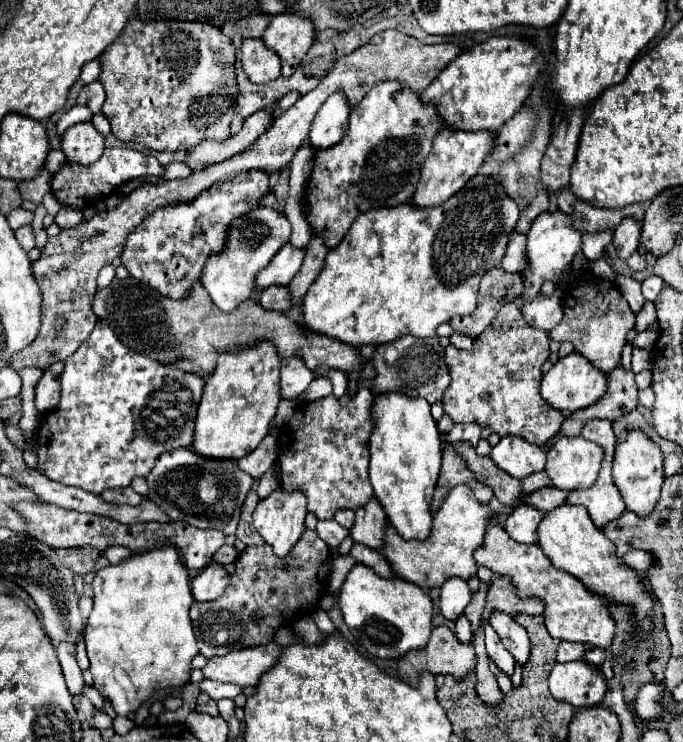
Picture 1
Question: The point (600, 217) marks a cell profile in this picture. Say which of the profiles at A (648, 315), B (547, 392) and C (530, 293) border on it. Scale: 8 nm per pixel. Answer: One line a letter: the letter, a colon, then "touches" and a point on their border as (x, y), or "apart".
A: apart
B: apart
C: touches (571, 220)

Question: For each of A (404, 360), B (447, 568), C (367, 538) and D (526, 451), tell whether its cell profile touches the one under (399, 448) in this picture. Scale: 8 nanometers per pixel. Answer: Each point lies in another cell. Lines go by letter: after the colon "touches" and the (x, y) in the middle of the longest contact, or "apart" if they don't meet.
A: touches (405, 394)
B: touches (413, 539)
C: touches (382, 509)
D: apart

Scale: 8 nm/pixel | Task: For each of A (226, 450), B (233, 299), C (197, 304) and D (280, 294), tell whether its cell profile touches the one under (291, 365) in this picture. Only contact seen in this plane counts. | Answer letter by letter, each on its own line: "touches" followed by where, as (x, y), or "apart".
A: touches (278, 379)
B: apart
C: touches (301, 359)
D: apart

